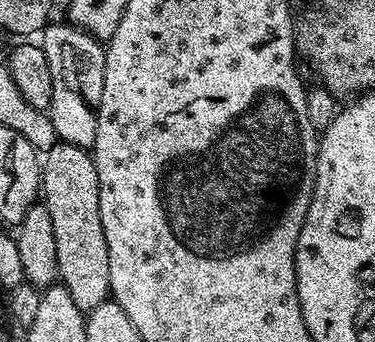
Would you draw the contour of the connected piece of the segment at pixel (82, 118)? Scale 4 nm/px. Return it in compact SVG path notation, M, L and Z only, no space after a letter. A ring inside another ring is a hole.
M69 21L51 22L41 32L40 46L44 49L44 57L48 57L48 69L52 69L52 101L48 112L52 129L56 129L63 143L93 148L100 93L104 93L105 46Z

